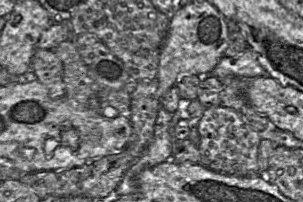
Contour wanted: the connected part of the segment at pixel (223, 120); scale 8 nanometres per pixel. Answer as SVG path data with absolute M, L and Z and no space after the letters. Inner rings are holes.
M224 106L205 108L197 123L197 130L200 136L199 164L227 175L264 175L258 163L259 144L263 138L245 122L239 112Z

